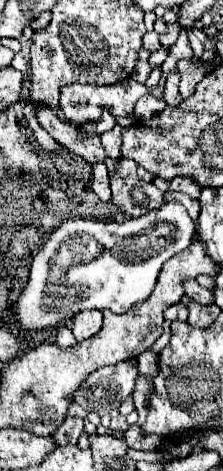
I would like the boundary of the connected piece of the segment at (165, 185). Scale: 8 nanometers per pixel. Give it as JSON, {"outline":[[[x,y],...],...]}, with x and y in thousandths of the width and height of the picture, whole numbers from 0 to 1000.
{"outline":[[[709,376],[709,380],[691,384],[691,393],[700,393],[726,410],[744,410],[744,406],[807,406],[807,410],[834,410],[834,414],[852,414],[852,418],[870,418],[870,423],[888,423],[897,401],[906,401],[870,376],[780,376],[771,384],[735,384],[735,380]]]}

